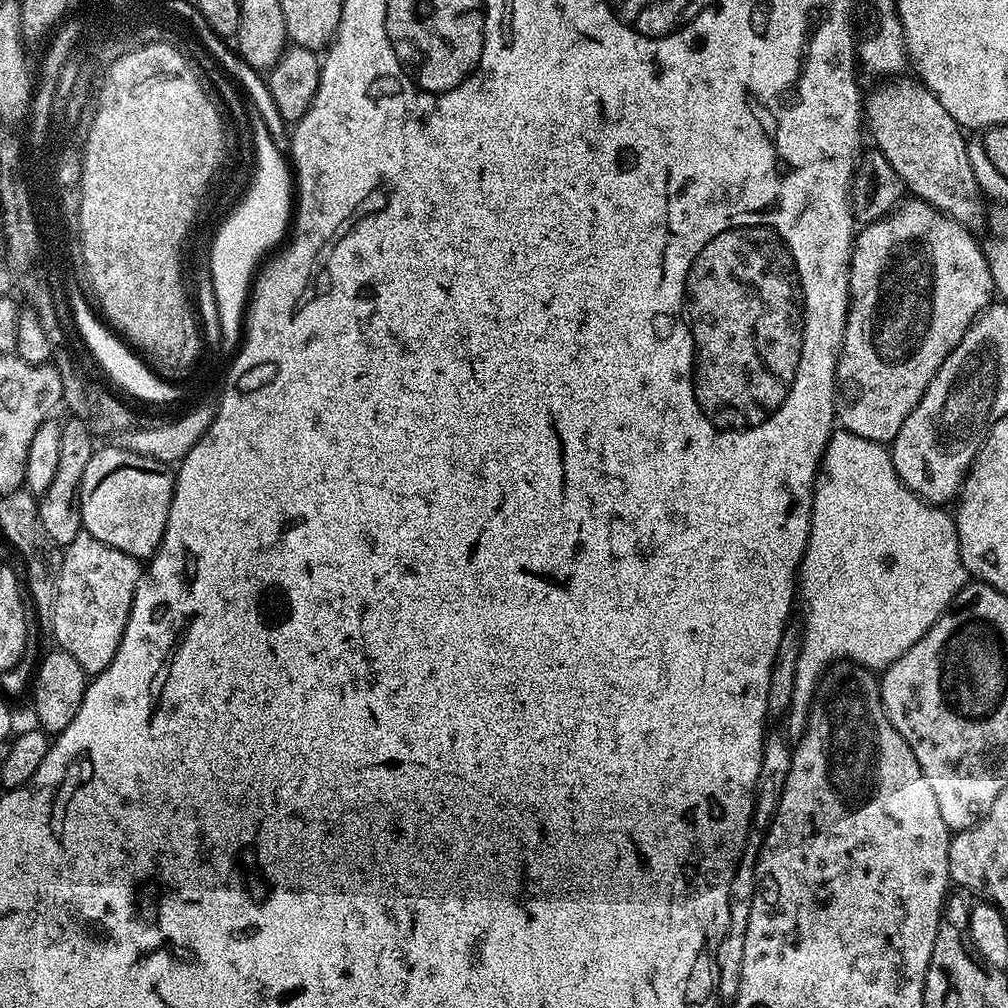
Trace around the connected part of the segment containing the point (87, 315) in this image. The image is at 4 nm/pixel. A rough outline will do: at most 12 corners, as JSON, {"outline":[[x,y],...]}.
{"outline":[[67,285],[76,332],[103,372],[136,400],[168,404],[156,375],[111,329],[81,288]]}

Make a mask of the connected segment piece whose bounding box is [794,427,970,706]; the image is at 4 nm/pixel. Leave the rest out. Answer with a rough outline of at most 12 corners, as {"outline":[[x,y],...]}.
{"outline":[[837,427],[794,697],[883,670],[969,583],[956,521]]}

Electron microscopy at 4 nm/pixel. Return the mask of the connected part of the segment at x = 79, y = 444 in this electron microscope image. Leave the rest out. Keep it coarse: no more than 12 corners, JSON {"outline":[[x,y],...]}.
{"outline":[[81,420],[62,427],[58,470],[39,497],[46,534],[78,538],[80,483],[94,451]]}

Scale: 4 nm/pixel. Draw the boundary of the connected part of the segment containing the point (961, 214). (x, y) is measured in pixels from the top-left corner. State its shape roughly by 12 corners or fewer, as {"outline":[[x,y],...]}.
{"outline":[[915,79],[863,97],[866,132],[915,199],[986,216],[965,129]]}

